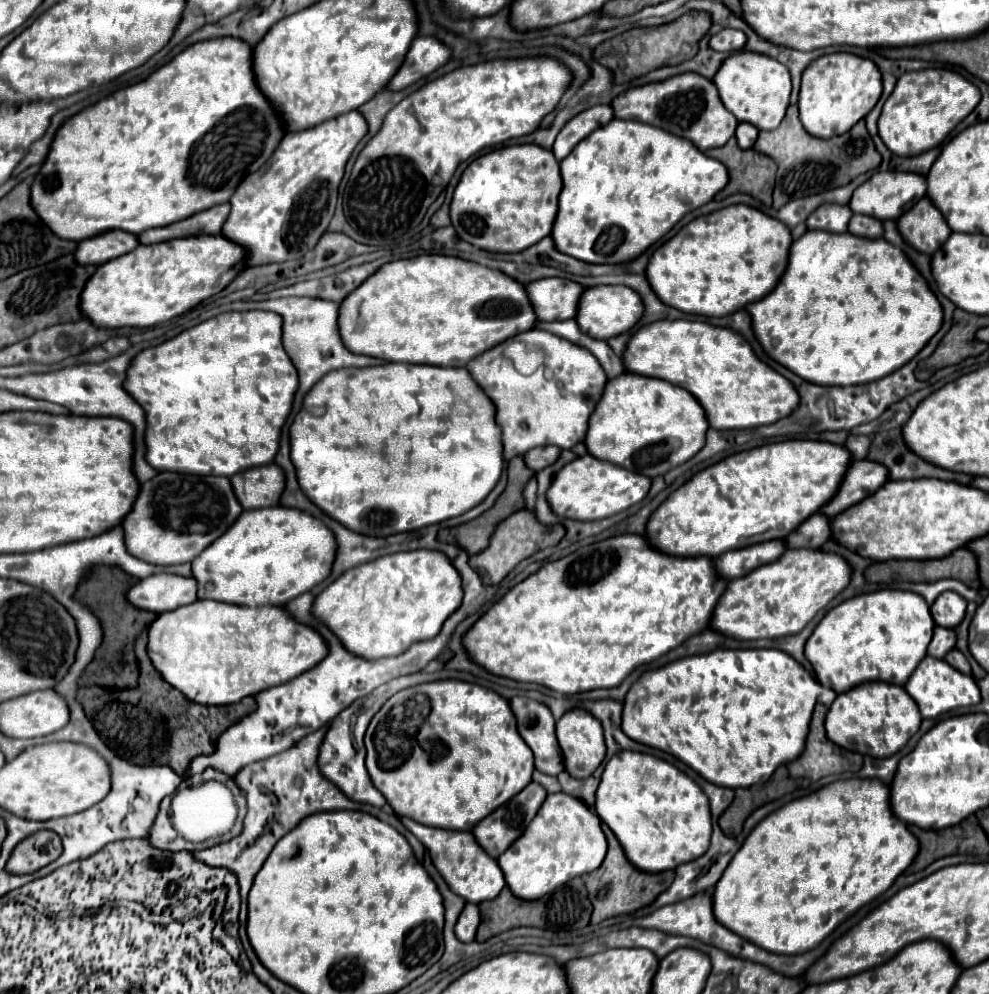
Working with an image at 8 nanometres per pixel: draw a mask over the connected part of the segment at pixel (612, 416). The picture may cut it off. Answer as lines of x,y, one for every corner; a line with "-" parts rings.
623,372
619,378
607,382
599,404
591,414
585,446
595,458
657,478
693,458
705,446
707,428
705,410
691,392
659,378

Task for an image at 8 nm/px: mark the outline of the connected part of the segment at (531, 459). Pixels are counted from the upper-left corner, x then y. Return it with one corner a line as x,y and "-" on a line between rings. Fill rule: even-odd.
541,446
541,448
529,450
529,452
525,454
525,464
527,464
531,470
539,472
539,470
551,466
551,464
559,458
559,454
561,454
561,450
555,448
555,446

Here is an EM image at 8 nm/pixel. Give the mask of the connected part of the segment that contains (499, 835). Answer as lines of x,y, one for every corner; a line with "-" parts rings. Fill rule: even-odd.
531,782
525,790
521,790
517,796
513,796
507,804
499,806
495,812
491,812
487,818
483,818
475,828
473,828
473,834
479,842
479,846
483,846
483,850
487,850
487,854
491,854
491,858
497,858
501,856
527,828
527,824
535,818
537,810
541,808
543,800
547,798
547,792
543,786

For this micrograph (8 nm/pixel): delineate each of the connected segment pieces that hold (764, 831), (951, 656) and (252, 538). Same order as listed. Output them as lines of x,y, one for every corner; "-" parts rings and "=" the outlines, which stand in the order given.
851,778
851,780
837,780
833,784
827,784
825,788
803,796
799,800
793,800
789,804
785,804
783,808
775,810
773,814
769,814
767,818
763,818
753,832
747,836
747,840
743,842
741,850
735,854
735,858
731,860
731,864
727,866
727,870
723,872
721,880
715,886
713,892
713,912
715,918
719,922
723,922
729,930
735,930
741,938
747,938
751,942
755,942
757,946
763,946
765,950
771,950
775,954
803,954
807,950
817,948
843,920
847,920
851,914
855,914
861,906
869,904
871,900
875,900
877,896
881,896
893,882
895,878
907,870
907,866
915,860
919,852
919,842
917,838
909,832
907,824
901,822
893,810
891,810
891,802
889,802
889,786
883,784
877,778
=
955,648
955,650
951,650
947,656
945,656
945,662
947,664
951,664
951,666
955,666
959,672
963,672
963,674
971,674
971,666
969,666
969,662
967,662
967,658
=
273,506
245,510
221,538
193,560
199,598
239,606
281,606
323,582
335,560
335,536
309,512

